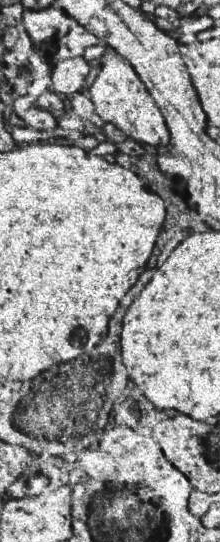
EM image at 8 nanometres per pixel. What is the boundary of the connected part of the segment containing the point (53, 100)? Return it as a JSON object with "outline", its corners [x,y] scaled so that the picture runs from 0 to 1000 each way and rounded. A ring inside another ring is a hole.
{"outline":[[[205,170],[195,177],[177,177],[177,192],[195,199],[277,199],[286,196],[286,185],[259,170]]]}

